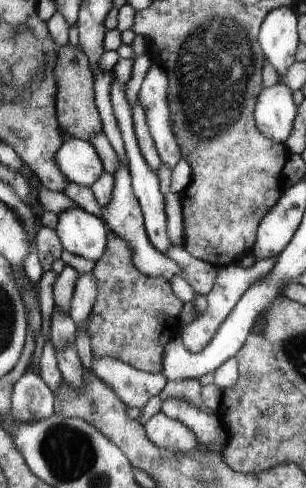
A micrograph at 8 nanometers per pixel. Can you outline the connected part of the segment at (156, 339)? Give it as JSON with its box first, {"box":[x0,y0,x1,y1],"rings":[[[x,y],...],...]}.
{"box":[87,232,184,372],"rings":[[[108,232],[106,249],[95,262],[98,295],[87,323],[94,357],[110,357],[132,364],[145,372],[163,370],[163,358],[170,340],[180,337],[178,314],[184,302],[173,293],[168,280],[142,274],[132,259],[132,246],[120,234]]]}

